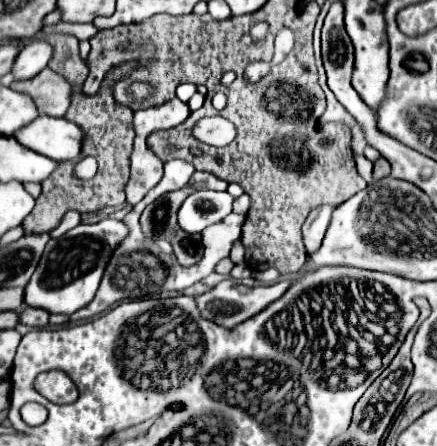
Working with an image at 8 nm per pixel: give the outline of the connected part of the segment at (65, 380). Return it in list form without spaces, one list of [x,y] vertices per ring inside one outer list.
[[[46,371],[46,373],[40,373],[36,377],[36,383],[34,383],[36,391],[40,391],[48,401],[52,403],[72,403],[76,401],[78,397],[78,389],[76,385],[72,383],[72,379],[68,375],[64,375],[62,371]]]

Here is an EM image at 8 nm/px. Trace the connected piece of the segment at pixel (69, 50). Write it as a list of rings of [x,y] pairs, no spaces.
[[[38,35],[38,41],[48,41],[54,47],[54,57],[50,61],[50,67],[60,73],[64,79],[68,79],[68,83],[74,85],[82,85],[84,79],[88,77],[88,69],[84,65],[84,61],[80,59],[78,53],[78,39],[70,37],[70,35]]]

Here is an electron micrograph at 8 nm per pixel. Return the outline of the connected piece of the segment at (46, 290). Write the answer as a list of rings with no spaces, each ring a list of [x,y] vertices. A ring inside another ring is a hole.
[[[108,217],[94,225],[80,223],[78,227],[64,233],[60,239],[50,239],[32,279],[24,289],[24,303],[38,309],[42,307],[48,313],[64,315],[72,315],[80,307],[86,307],[98,291],[100,277],[112,251],[126,237],[126,233],[128,229],[122,221]]]

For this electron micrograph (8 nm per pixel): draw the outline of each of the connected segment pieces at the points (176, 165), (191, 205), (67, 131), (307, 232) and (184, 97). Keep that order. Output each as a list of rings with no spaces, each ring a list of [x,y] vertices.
[[[172,159],[164,163],[164,177],[152,191],[172,191],[170,185],[180,185],[180,179],[184,179],[184,185],[192,177],[194,167],[182,159]]]
[[[194,191],[178,209],[178,225],[186,233],[200,233],[204,227],[222,221],[232,211],[234,197],[218,191]]]
[[[38,115],[36,121],[24,125],[14,137],[20,145],[54,161],[70,161],[72,157],[78,157],[82,145],[82,131],[76,123],[48,115]]]
[[[324,205],[324,207],[316,207],[310,211],[306,223],[302,225],[302,235],[304,235],[304,245],[306,245],[306,253],[312,255],[316,249],[320,249],[324,233],[330,225],[330,217],[332,217],[334,207],[332,205]]]
[[[183,83],[176,88],[176,96],[184,103],[197,92],[197,86],[192,83]]]

